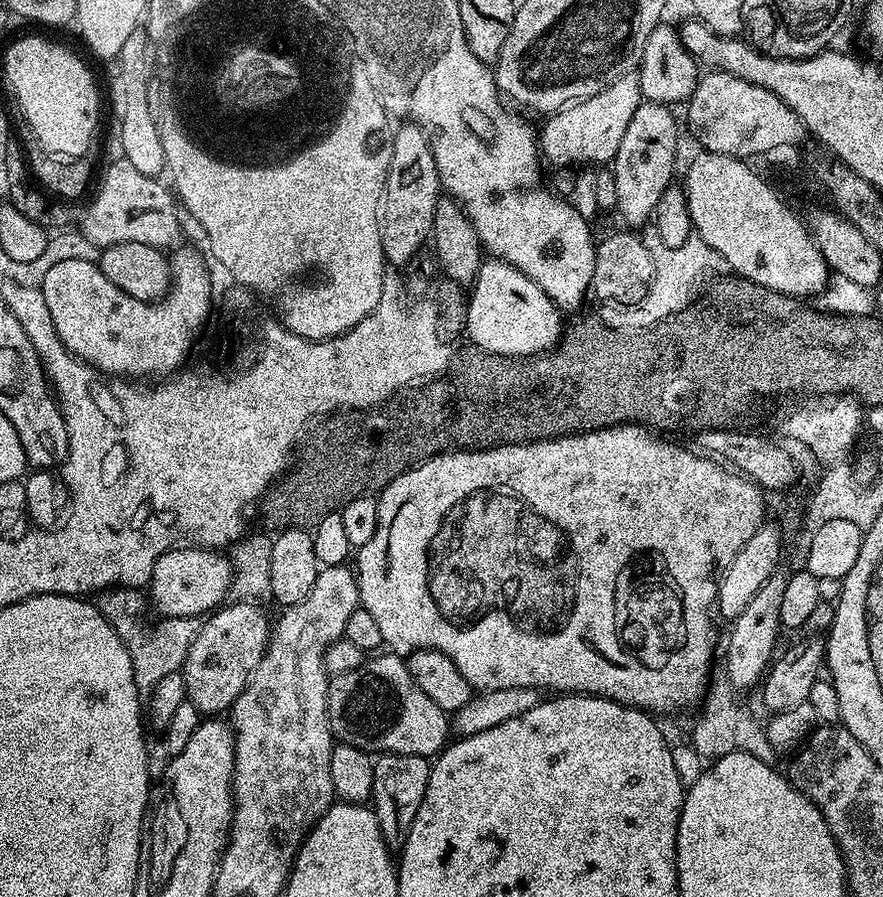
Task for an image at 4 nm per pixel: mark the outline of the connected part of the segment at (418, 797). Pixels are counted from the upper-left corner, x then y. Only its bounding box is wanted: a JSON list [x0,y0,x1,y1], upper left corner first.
[370,752,432,850]

